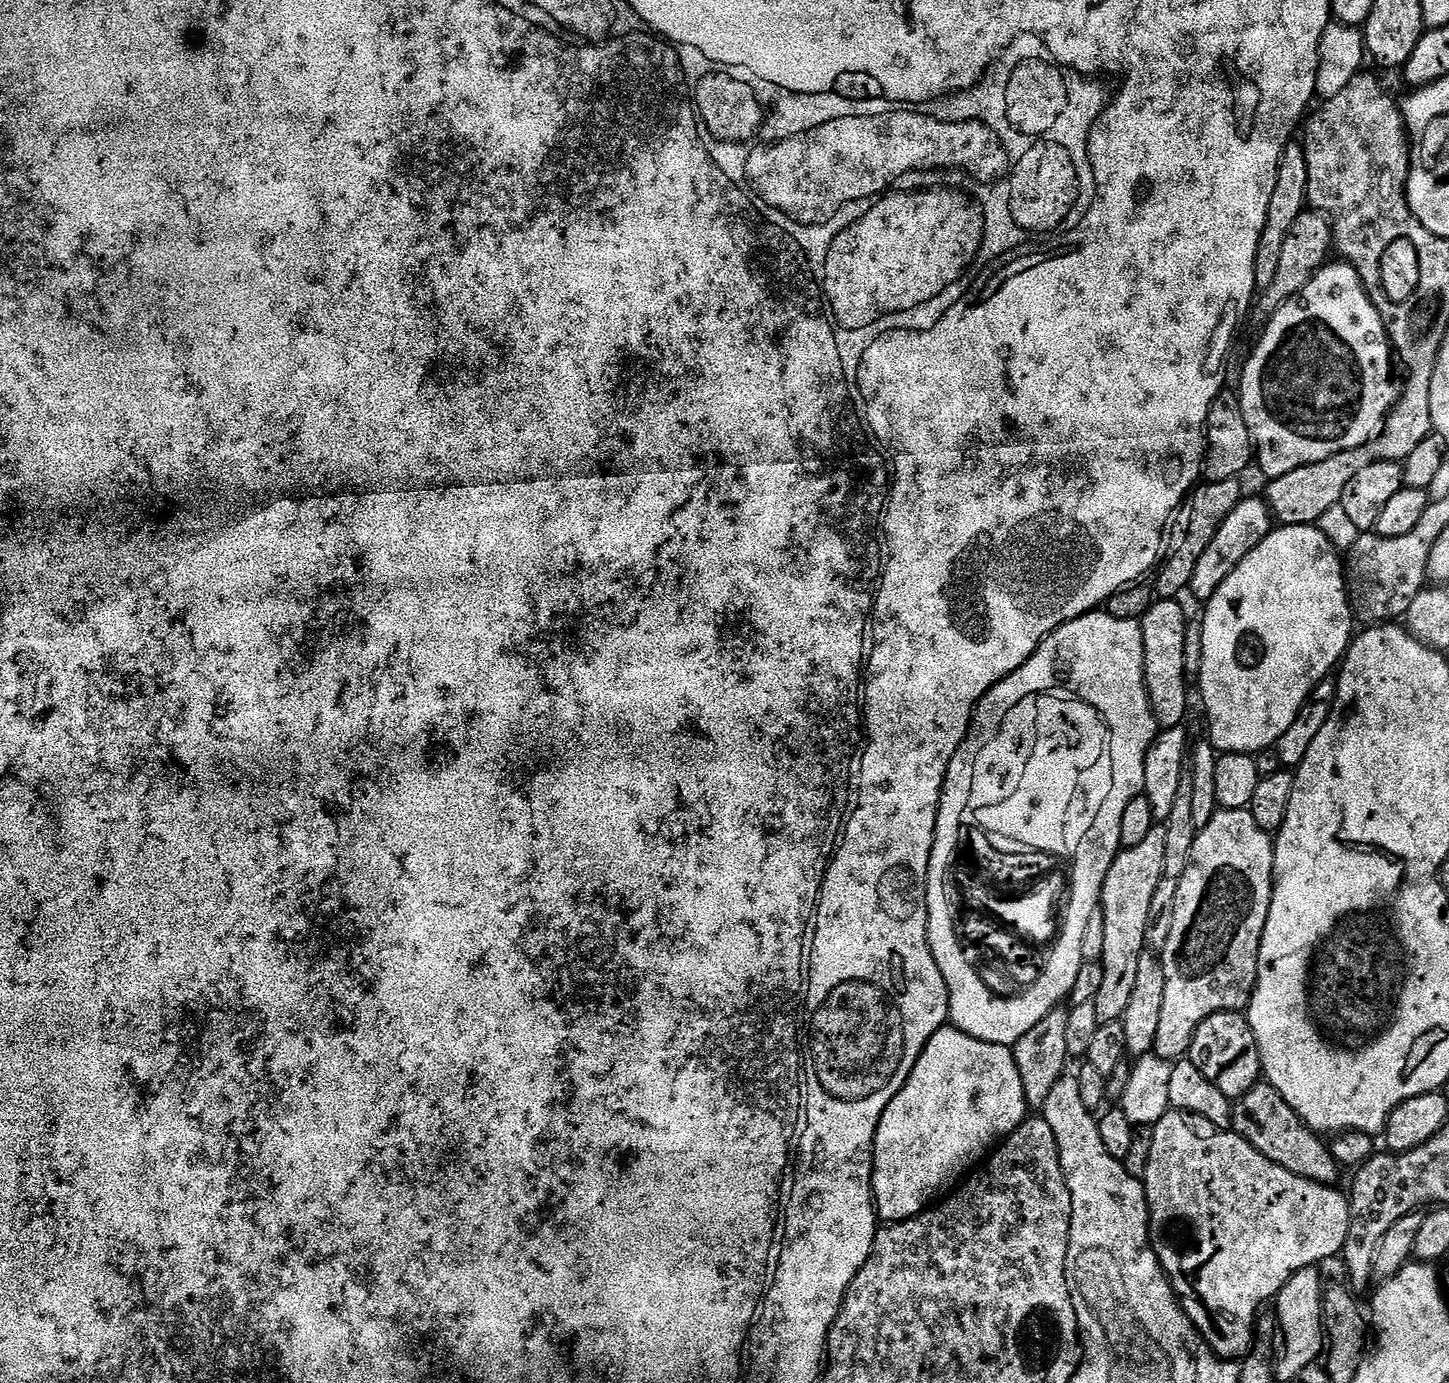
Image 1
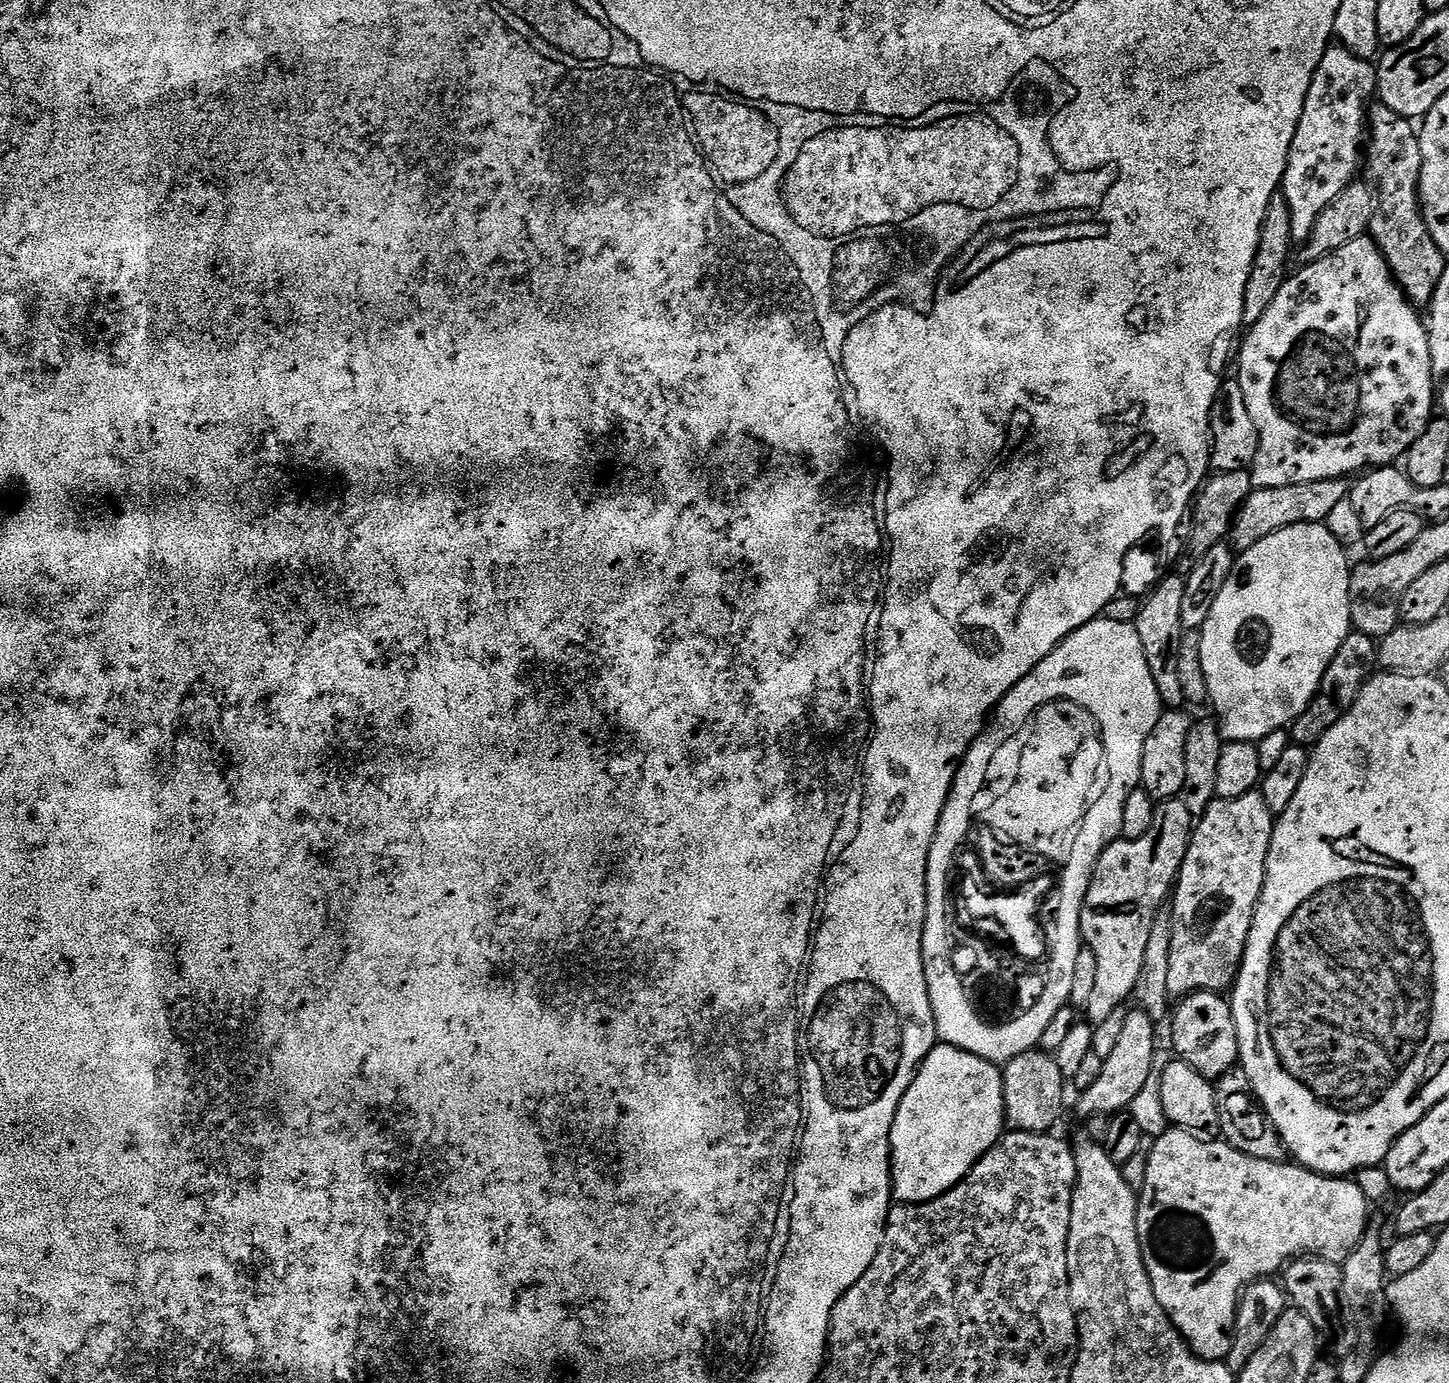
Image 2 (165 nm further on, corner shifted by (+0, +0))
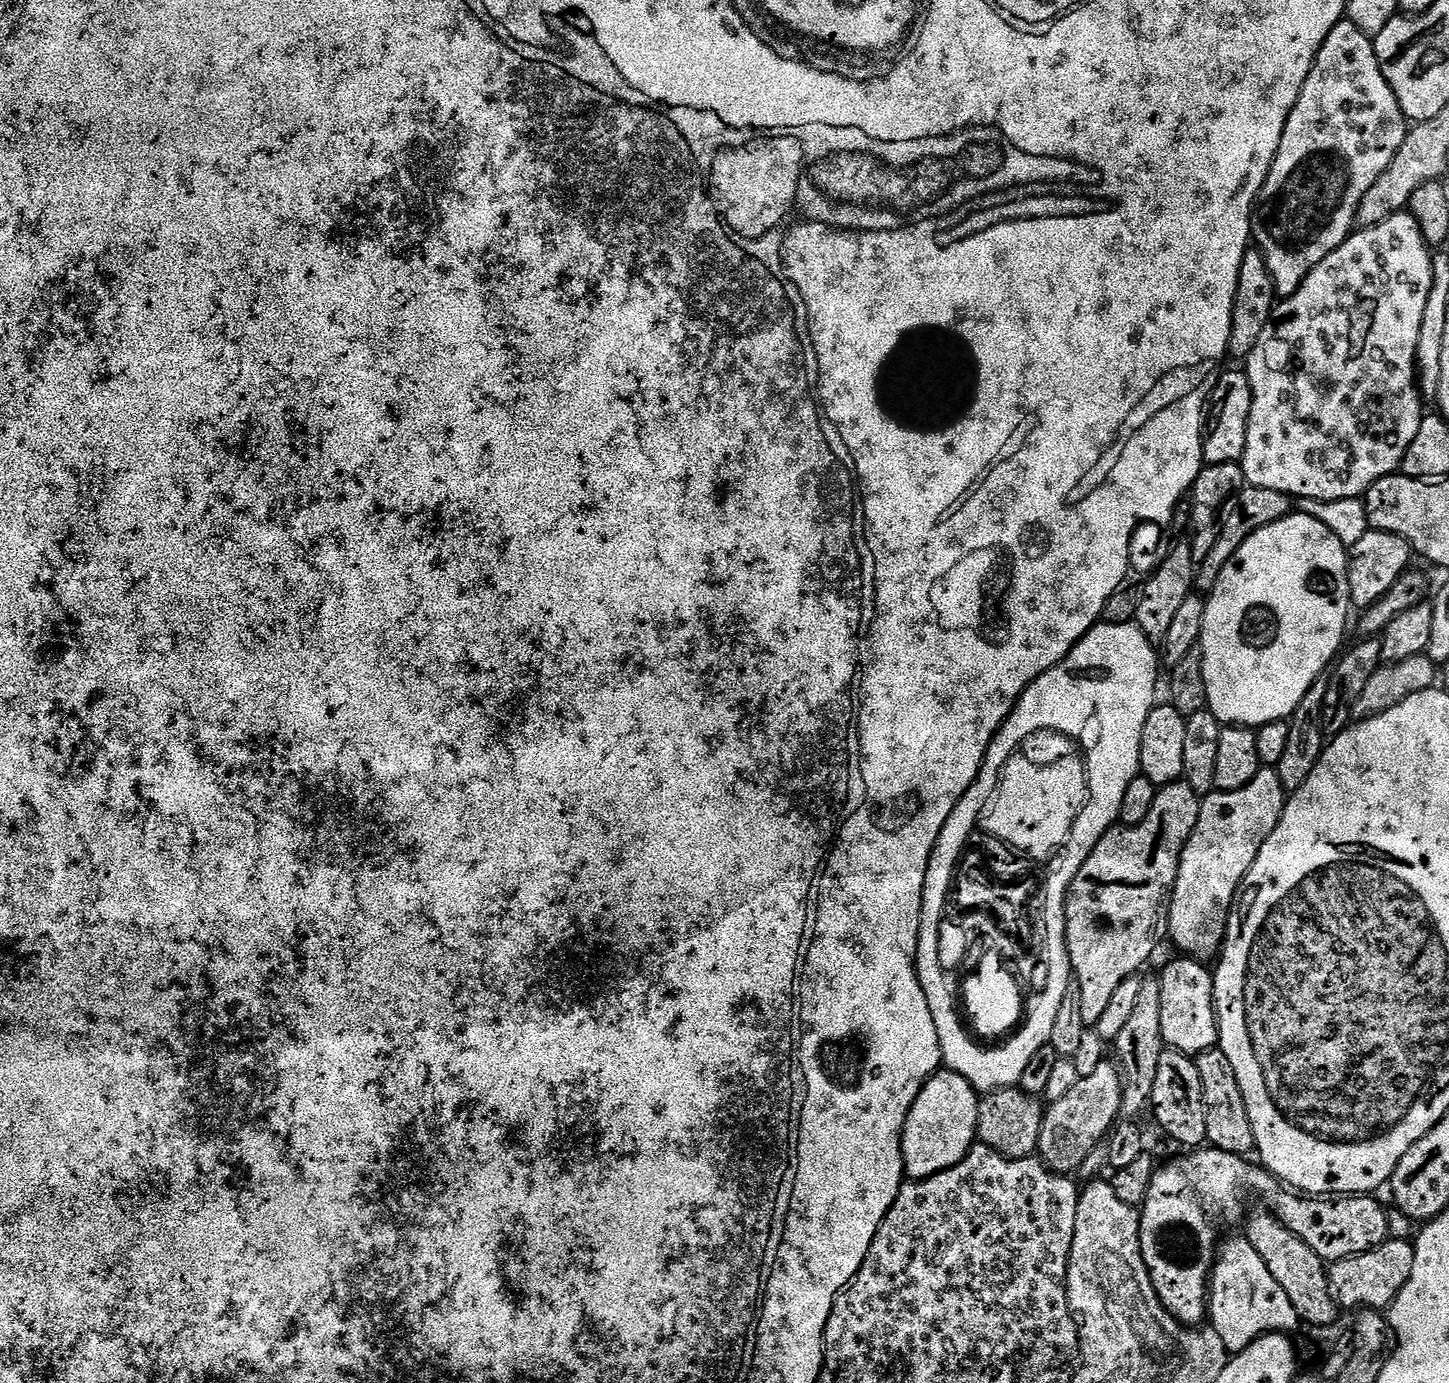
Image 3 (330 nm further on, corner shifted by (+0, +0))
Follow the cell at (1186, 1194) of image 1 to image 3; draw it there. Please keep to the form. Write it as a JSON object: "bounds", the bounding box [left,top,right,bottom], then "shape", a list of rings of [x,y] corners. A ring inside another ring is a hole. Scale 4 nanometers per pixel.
{"bounds":[1139,1146,1388,1326],"shape":[[[1211,1146],[1201,1147],[1191,1154],[1180,1154],[1177,1160],[1168,1165],[1157,1167],[1154,1182],[1150,1182],[1150,1194],[1146,1194],[1146,1202],[1139,1209],[1140,1245],[1142,1258],[1148,1267],[1154,1290],[1162,1302],[1162,1306],[1175,1320],[1189,1326],[1200,1326],[1205,1323],[1209,1311],[1209,1275],[1218,1255],[1218,1237],[1216,1224],[1212,1219],[1225,1220],[1228,1224],[1236,1224],[1245,1219],[1244,1203],[1251,1198],[1252,1192],[1264,1199],[1263,1207],[1276,1216],[1294,1235],[1302,1238],[1314,1254],[1321,1256],[1326,1262],[1345,1260],[1377,1248],[1388,1239],[1388,1214],[1380,1204],[1368,1194],[1341,1196],[1339,1198],[1313,1198],[1285,1190],[1280,1181],[1267,1168],[1251,1159],[1235,1156]]]}

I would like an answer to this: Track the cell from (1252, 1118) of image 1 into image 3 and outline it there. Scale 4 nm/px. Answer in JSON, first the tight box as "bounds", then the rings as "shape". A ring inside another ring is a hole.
{"bounds":[1195,1047,1255,1157],"shape":[[[1220,1047],[1201,1052],[1195,1057],[1198,1074],[1202,1077],[1202,1098],[1206,1106],[1207,1143],[1211,1147],[1229,1152],[1235,1156],[1247,1157],[1255,1153],[1254,1130],[1250,1126],[1250,1118],[1246,1114],[1246,1102],[1242,1098],[1242,1090],[1238,1086],[1238,1078],[1230,1066],[1230,1058]]]}

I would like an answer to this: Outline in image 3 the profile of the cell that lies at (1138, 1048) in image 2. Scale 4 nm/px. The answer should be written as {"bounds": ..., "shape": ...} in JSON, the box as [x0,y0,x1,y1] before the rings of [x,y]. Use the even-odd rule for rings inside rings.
{"bounds":[1038,1062,1122,1174],"shape":[[[1105,1062],[1079,1082],[1058,1102],[1048,1104],[1042,1122],[1042,1134],[1038,1149],[1039,1159],[1047,1168],[1061,1174],[1076,1174],[1089,1154],[1105,1143],[1114,1125],[1121,1119],[1122,1082],[1120,1070],[1115,1063]]]}

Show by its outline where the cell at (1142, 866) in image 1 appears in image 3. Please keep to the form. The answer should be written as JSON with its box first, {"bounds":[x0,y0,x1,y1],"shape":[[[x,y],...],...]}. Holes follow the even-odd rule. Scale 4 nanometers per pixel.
{"bounds":[1064,782,1201,1026],"shape":[[[1183,782],[1163,785],[1150,806],[1150,814],[1142,822],[1127,826],[1114,826],[1101,838],[1098,846],[1086,858],[1082,870],[1068,887],[1064,903],[1066,918],[1066,946],[1072,963],[1074,983],[1082,994],[1082,1022],[1094,1026],[1106,1010],[1114,990],[1126,982],[1126,978],[1137,975],[1140,967],[1156,952],[1168,935],[1168,908],[1172,904],[1172,887],[1178,878],[1180,855],[1194,830],[1198,826],[1201,797]]]}

